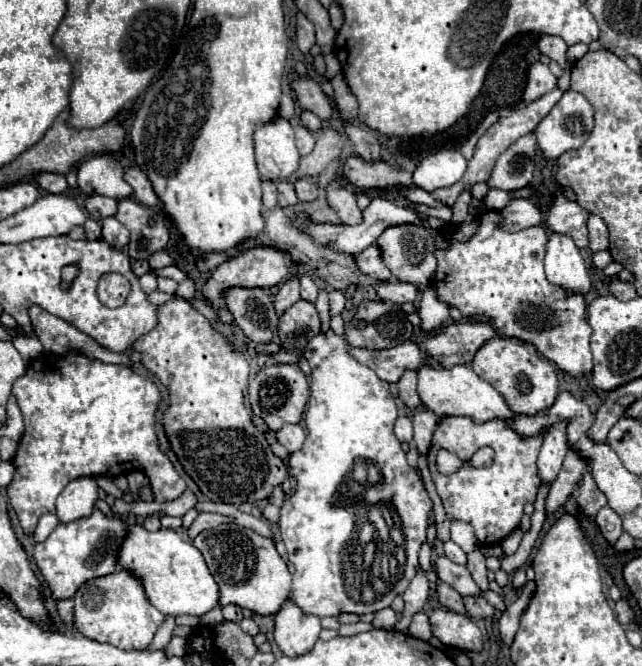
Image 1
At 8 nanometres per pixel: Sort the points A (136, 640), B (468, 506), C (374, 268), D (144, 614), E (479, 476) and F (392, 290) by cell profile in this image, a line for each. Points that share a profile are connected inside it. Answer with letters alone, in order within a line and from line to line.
A D
B E
C
F

